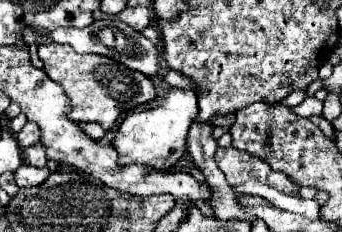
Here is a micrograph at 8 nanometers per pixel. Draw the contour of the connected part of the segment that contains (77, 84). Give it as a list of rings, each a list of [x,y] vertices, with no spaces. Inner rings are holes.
[[[40,44],[38,56],[44,62],[44,72],[48,78],[60,84],[70,98],[72,110],[68,112],[68,118],[72,122],[98,122],[104,130],[112,130],[118,118],[122,118],[126,112],[156,98],[156,88],[148,76],[134,72],[106,56],[78,54],[74,48],[62,44]]]

